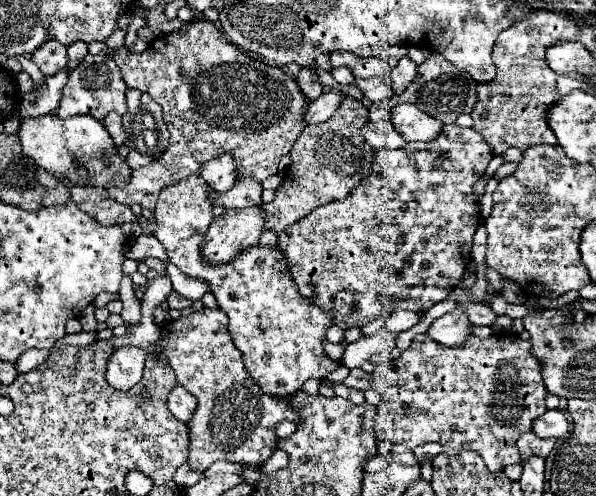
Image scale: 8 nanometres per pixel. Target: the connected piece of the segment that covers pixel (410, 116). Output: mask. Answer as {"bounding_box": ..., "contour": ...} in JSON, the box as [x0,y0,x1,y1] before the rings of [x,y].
{"bounding_box":[392,104,442,142],"contour":[[[396,104],[392,108],[392,122],[406,142],[430,142],[442,130],[440,120],[434,120],[414,104]]]}

